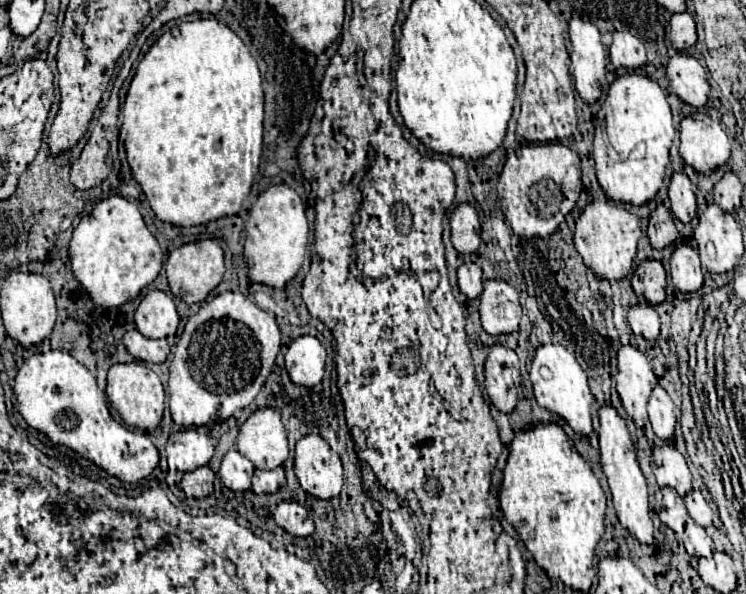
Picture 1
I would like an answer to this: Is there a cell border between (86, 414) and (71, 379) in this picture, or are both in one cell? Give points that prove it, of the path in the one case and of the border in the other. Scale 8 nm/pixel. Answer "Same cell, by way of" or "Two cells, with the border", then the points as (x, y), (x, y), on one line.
Same cell, by way of (85, 396)

